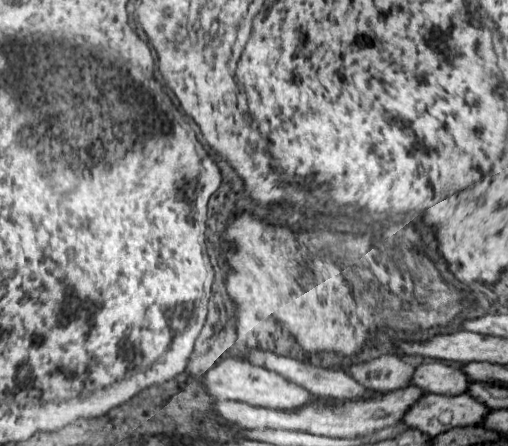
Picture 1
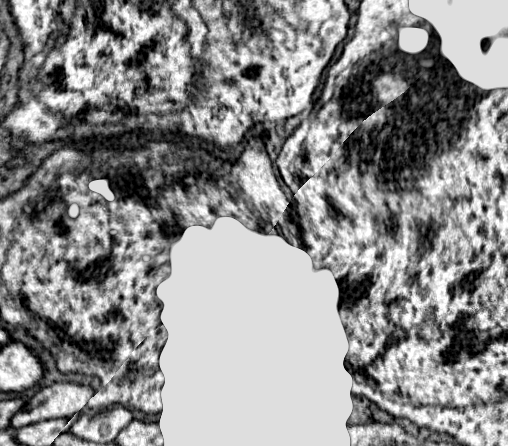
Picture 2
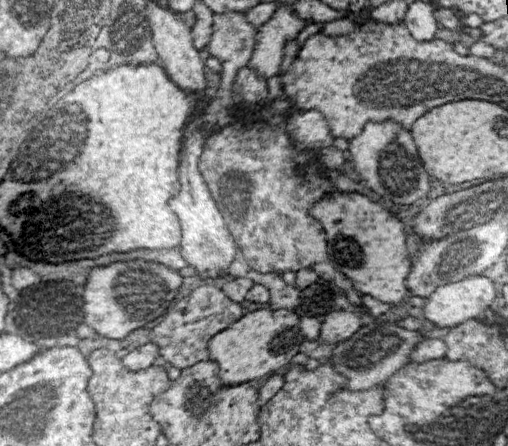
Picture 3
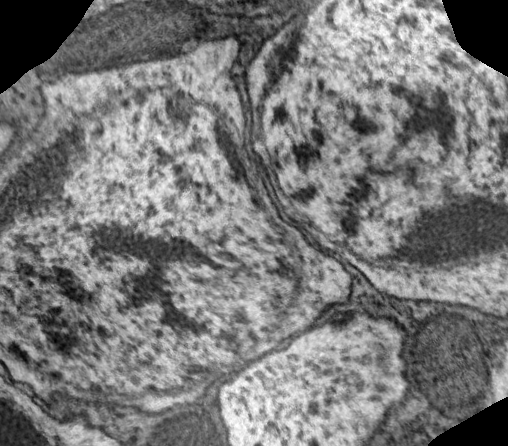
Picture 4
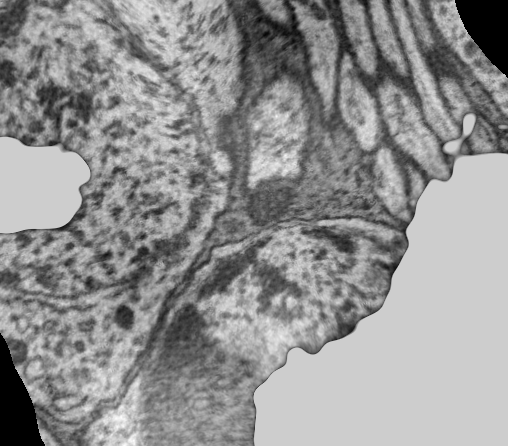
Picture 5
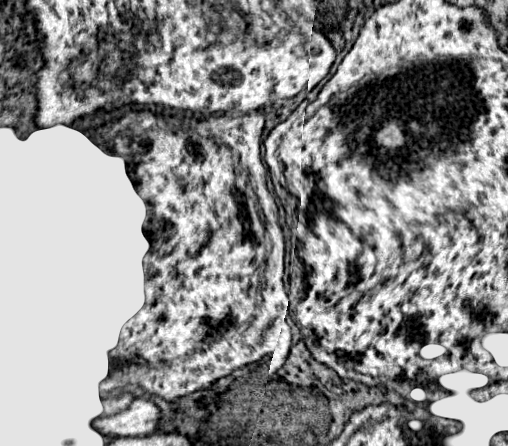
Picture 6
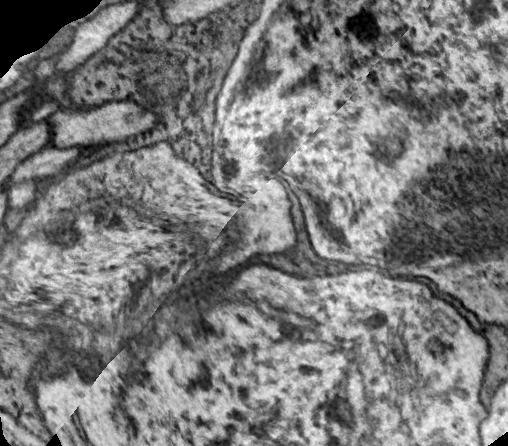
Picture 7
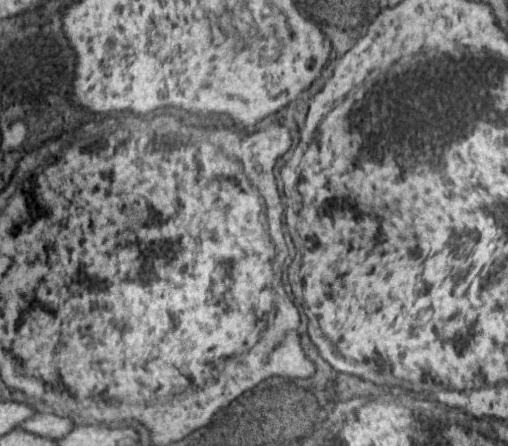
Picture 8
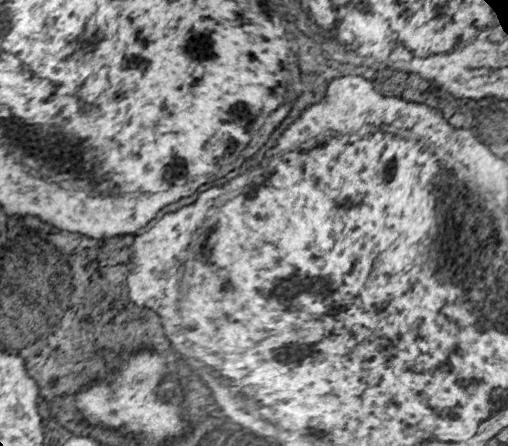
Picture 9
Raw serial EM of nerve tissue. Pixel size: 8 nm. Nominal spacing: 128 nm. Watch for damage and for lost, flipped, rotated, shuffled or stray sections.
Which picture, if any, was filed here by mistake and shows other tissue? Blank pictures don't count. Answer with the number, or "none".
3

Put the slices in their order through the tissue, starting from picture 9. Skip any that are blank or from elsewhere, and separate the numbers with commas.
9, 4, 8, 6, 2, 7, 1, 5

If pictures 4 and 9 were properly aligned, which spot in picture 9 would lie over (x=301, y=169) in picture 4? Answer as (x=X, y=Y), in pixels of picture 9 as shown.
(x=228, y=137)

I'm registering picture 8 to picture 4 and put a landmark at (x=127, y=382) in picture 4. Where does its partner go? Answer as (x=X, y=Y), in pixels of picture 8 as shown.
(x=45, y=160)

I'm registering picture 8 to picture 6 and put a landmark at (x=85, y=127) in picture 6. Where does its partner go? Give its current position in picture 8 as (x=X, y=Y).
(x=87, y=143)

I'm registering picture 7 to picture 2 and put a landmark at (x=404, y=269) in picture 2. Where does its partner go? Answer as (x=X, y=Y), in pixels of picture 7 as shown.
(x=385, y=94)

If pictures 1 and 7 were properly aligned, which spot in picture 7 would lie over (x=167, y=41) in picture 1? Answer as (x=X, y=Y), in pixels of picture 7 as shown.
(x=436, y=313)

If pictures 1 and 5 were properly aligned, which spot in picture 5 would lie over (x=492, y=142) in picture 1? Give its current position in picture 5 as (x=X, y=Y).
(x=69, y=19)

